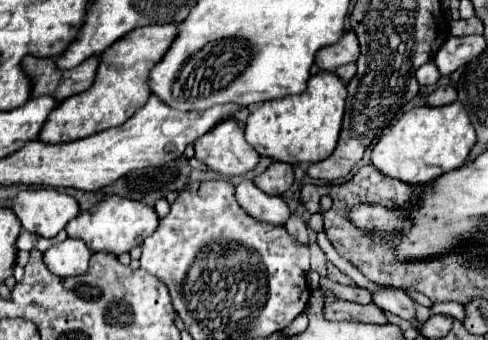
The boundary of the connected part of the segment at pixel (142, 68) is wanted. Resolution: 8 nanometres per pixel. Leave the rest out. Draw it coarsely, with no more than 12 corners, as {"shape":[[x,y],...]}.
{"shape":[[142,26],[100,54],[90,90],[42,126],[46,144],[126,122],[150,96],[148,72],[176,38]]}

